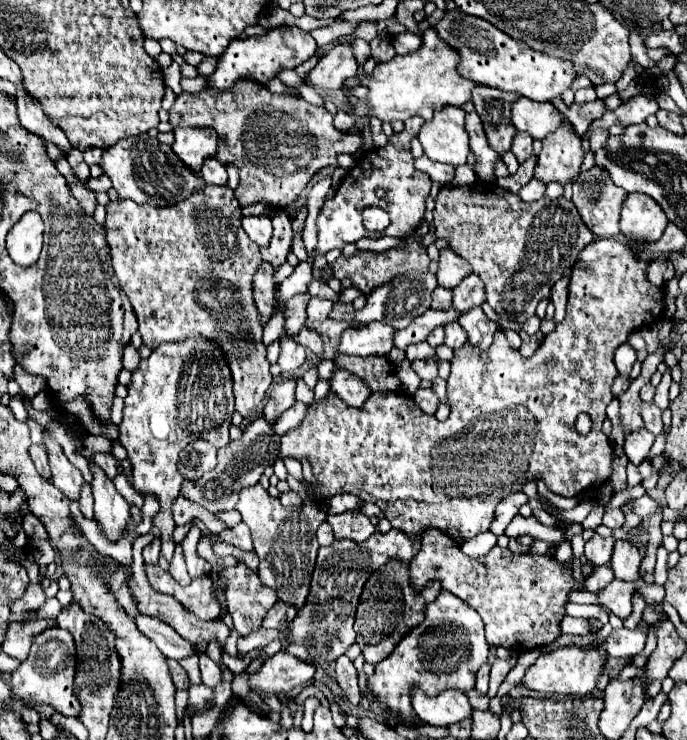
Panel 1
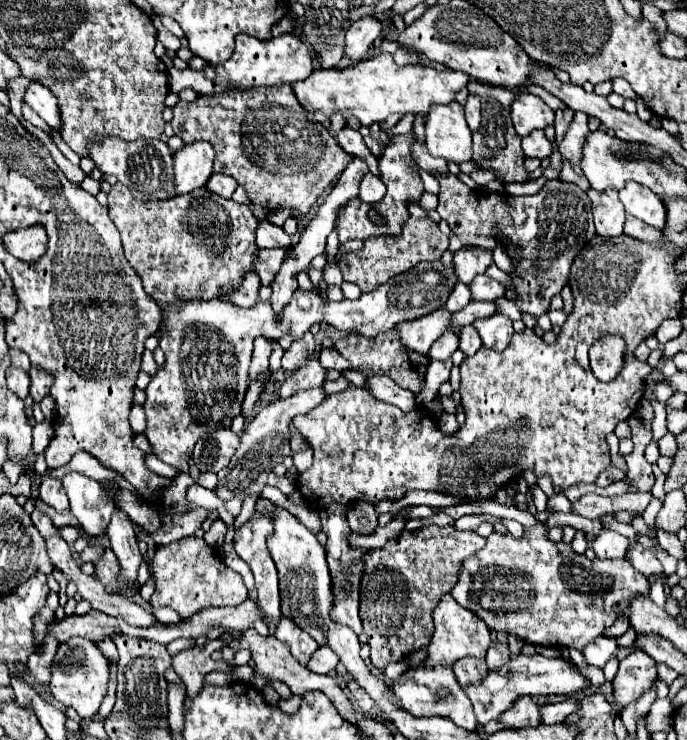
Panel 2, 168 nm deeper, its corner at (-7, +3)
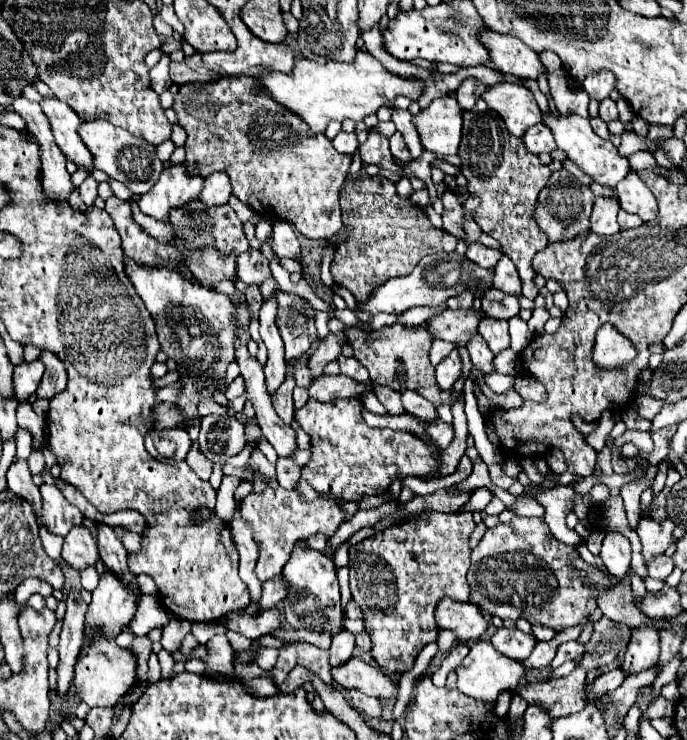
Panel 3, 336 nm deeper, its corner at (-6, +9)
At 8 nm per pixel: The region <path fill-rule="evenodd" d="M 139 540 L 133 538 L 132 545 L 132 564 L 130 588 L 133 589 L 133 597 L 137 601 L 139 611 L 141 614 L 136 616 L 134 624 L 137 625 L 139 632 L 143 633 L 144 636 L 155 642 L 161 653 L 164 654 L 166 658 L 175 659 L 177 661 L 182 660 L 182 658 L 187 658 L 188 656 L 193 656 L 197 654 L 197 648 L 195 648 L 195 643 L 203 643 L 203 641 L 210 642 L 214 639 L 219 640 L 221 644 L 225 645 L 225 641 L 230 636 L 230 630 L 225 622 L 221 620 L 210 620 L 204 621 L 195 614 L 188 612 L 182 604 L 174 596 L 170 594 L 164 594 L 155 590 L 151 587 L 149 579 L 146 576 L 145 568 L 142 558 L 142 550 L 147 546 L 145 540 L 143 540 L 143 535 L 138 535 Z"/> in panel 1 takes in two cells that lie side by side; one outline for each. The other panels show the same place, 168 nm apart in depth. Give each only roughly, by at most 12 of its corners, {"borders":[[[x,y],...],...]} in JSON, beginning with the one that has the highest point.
{"borders":[[[133,538],[130,588],[141,614],[162,620],[194,643],[230,630],[221,620],[201,620],[174,596],[151,587],[141,555]],[[140,614],[134,624],[166,658],[179,661],[197,654],[162,620]]]}

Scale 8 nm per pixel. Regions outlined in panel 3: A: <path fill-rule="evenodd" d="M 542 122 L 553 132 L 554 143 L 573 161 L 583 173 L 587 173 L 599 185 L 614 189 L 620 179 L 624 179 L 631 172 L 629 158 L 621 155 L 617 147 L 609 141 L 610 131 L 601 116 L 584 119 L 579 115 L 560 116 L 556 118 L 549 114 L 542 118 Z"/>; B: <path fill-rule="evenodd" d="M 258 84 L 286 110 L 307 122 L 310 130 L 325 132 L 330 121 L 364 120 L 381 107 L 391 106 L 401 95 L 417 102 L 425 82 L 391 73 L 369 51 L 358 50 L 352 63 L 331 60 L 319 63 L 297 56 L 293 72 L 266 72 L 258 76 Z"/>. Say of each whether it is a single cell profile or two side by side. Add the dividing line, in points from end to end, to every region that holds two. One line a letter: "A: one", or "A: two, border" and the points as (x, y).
A: two, border (590, 119), (590, 126), (600, 136), (608, 140)
B: one

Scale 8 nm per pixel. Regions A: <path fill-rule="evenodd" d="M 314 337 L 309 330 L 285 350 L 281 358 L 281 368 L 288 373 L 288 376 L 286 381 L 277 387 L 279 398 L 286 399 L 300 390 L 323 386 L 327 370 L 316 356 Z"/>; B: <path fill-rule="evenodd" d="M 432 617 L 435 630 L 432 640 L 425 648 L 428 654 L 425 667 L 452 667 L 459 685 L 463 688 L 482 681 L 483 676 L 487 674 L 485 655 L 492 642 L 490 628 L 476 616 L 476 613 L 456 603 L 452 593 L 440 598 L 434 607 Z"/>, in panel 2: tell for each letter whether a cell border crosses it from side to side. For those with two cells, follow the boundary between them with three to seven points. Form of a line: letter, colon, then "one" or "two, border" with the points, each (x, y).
A: two, border (316, 356), (309, 357), (288, 373)
B: two, border (484, 660), (465, 656), (456, 660), (450, 666)

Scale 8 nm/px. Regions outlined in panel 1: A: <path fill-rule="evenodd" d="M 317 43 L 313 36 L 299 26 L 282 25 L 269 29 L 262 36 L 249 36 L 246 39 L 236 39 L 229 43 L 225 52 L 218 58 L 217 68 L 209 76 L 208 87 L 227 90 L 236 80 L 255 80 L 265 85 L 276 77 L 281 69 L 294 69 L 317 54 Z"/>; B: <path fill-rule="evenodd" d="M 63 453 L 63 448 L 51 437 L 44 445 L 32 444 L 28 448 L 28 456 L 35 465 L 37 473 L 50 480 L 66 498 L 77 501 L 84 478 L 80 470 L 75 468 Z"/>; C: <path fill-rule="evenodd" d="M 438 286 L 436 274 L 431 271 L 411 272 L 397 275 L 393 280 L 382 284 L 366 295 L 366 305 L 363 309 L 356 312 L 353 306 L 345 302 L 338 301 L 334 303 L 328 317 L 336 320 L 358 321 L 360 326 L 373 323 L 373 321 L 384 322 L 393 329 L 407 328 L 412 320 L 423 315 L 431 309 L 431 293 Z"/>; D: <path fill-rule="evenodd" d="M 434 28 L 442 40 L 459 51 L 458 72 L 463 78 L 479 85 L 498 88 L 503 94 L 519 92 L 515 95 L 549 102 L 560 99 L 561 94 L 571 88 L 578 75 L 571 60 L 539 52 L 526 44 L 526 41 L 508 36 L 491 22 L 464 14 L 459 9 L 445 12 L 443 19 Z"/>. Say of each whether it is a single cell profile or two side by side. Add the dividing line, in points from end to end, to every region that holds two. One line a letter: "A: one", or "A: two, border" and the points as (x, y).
A: one
B: two, border (44, 445), (43, 448), (51, 474), (50, 479)
C: one
D: one

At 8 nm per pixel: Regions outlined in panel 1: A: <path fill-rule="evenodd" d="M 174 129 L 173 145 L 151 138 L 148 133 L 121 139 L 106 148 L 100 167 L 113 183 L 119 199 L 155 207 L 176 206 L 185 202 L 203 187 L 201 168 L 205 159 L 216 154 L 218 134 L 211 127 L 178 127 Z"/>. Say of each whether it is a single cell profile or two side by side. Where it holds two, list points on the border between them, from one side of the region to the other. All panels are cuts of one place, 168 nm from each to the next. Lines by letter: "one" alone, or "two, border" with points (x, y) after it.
A: two, border (172, 145), (174, 153), (184, 163), (199, 171)

